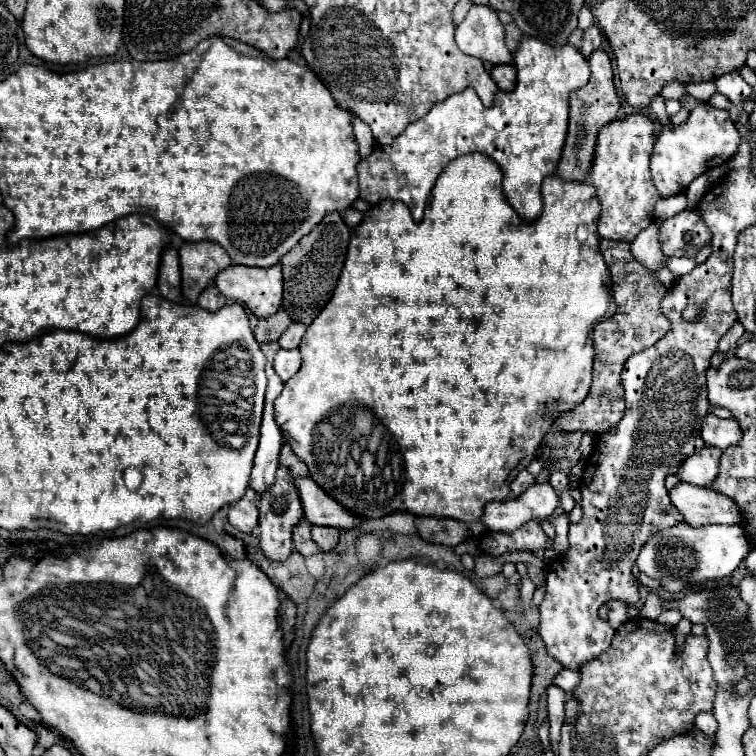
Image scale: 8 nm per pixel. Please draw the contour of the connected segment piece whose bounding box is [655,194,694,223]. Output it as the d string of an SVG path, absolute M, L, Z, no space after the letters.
M684 194L662 198L655 205L655 219L661 223L688 208L693 209L694 207L687 205Z

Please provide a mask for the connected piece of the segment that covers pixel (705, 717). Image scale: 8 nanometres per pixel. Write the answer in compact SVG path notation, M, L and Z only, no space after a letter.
M702 712L696 716L696 728L700 732L704 732L706 736L714 736L718 730L718 722L714 720L714 716L710 712Z

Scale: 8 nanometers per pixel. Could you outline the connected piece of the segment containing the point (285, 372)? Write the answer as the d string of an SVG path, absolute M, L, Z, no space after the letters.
M278 350L274 356L274 372L282 378L282 382L290 380L298 370L300 370L300 352L296 350Z

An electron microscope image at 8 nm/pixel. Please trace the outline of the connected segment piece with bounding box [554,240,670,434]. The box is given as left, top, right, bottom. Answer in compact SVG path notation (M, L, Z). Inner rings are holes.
M602 240L600 250L604 254L604 260L612 274L612 290L616 300L616 314L610 320L598 322L594 328L594 378L592 388L586 396L586 400L576 406L572 412L562 414L556 418L554 426L562 430L582 430L592 434L602 434L616 426L624 416L624 390L620 372L624 368L624 362L644 348L654 346L668 330L670 320L660 312L660 300L666 294L666 288L652 276L648 268L644 268L630 252L628 242L616 242L616 240Z

